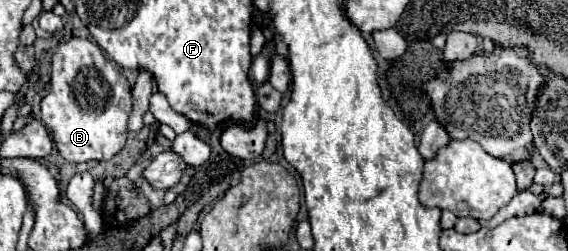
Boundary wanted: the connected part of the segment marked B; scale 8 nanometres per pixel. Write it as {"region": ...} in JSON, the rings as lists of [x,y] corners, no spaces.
{"region":[[[72,37],[66,43],[60,43],[52,57],[52,89],[42,101],[40,121],[48,129],[58,153],[70,163],[84,161],[102,161],[112,159],[126,143],[128,133],[128,115],[132,109],[132,95],[128,81],[114,69],[114,63],[108,61],[102,49],[90,39]]]}

